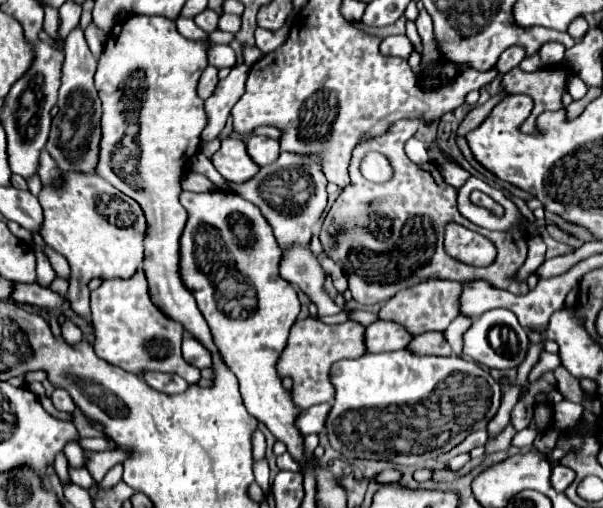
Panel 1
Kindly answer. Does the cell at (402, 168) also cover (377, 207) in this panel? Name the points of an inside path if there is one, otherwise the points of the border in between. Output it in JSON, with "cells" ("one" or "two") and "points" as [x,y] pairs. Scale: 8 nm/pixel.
{"cells":"one","points":[[393,191]]}

